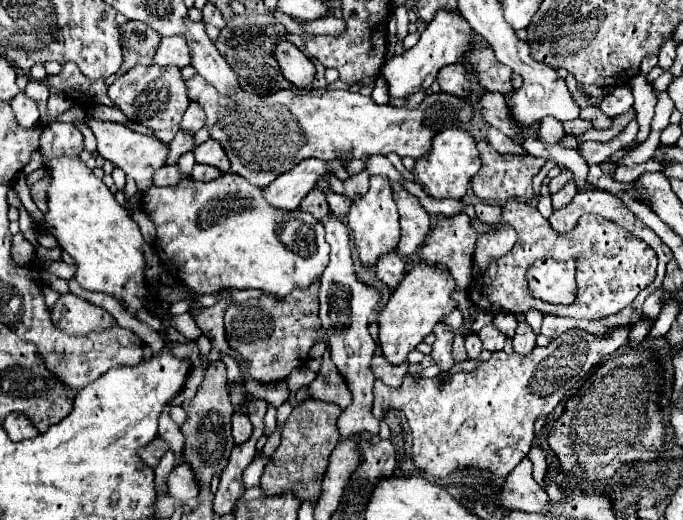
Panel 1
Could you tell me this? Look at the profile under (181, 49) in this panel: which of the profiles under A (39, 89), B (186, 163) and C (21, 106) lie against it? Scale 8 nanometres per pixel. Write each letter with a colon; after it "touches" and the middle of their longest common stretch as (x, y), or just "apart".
A: apart
B: apart
C: apart

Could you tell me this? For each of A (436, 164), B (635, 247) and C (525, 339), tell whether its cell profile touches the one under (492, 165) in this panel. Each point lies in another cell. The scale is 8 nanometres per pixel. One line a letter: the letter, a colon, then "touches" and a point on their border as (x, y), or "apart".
A: touches (480, 163)
B: touches (515, 197)
C: apart

